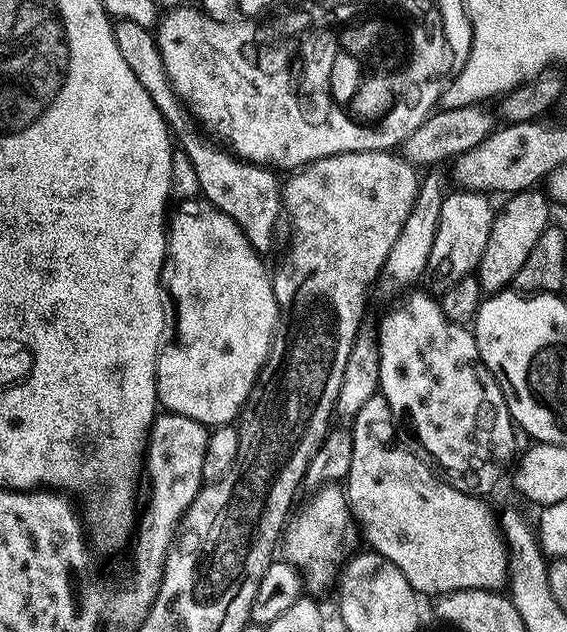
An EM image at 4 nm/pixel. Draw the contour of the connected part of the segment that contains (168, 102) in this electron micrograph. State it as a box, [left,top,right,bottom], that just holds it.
[114,20,284,255]

